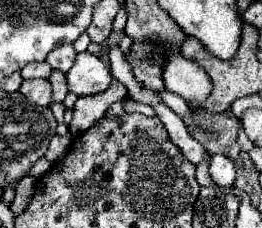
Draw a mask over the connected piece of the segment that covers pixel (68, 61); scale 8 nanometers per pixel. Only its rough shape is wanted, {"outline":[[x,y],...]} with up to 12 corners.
{"outline":[[58,45],[46,61],[62,73],[74,65],[74,45]]}

